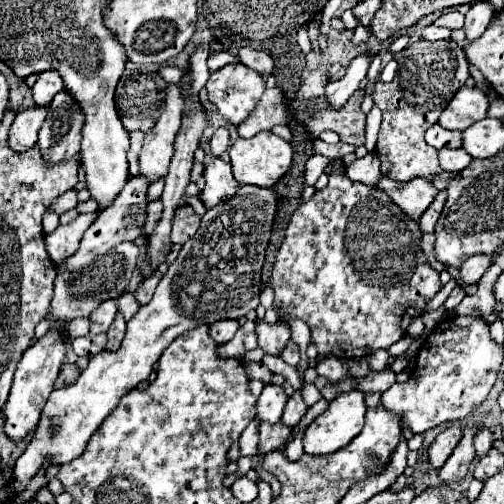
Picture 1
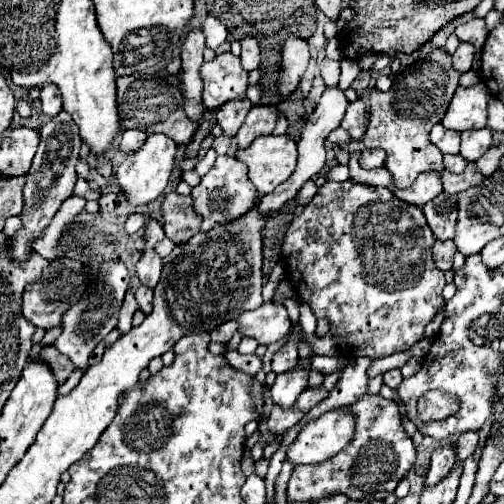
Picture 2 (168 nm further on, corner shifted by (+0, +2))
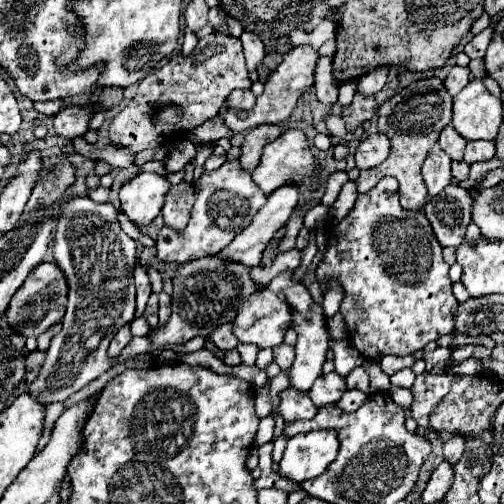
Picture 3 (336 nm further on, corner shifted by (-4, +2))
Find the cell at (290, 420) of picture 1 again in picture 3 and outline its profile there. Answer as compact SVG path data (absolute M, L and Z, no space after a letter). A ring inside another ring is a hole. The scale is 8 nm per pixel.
M328 373L320 375L308 393L318 407L324 407L328 403L336 403L344 391L346 391L346 379L340 377L338 373Z

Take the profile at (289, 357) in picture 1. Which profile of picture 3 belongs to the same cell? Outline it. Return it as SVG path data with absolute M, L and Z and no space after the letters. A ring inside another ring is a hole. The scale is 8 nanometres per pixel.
M282 343L282 345L274 347L272 351L274 351L274 361L280 365L280 369L282 369L282 371L284 371L284 369L290 369L290 365L292 365L292 361L294 361L294 347Z

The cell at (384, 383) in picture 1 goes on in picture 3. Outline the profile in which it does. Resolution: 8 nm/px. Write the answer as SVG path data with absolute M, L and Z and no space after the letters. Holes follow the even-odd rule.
M402 369L402 371L398 371L398 373L394 373L392 377L390 377L390 381L392 381L392 385L398 385L398 387L406 387L406 389L410 389L412 387L412 383L414 383L414 373L412 373L412 369Z

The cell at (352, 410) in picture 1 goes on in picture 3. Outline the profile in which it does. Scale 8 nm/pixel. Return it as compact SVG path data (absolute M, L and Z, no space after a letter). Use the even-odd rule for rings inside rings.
M310 431L288 439L280 461L280 475L292 483L304 483L326 471L338 455L338 439L334 431Z

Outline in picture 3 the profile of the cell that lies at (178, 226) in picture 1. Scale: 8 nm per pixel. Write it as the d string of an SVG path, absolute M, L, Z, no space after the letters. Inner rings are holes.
M188 181L170 185L164 197L164 207L162 207L164 223L172 227L174 231L180 231L190 219L192 205L194 205L194 187Z

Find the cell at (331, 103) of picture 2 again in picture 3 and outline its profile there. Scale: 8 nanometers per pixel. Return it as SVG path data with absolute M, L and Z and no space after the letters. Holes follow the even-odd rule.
M280 187L280 191L274 191L272 195L268 195L266 205L258 211L258 215L252 219L252 223L248 227L244 227L244 231L240 231L240 235L236 235L232 239L232 243L228 247L224 247L216 257L222 261L234 261L234 263L242 263L246 267L254 267L260 265L260 257L262 251L266 249L266 245L270 243L270 239L274 237L274 233L286 225L288 217L292 215L294 207L298 203L298 187Z

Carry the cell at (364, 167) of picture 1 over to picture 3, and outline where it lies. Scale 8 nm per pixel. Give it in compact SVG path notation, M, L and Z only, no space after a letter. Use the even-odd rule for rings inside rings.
M372 133L366 139L360 141L356 149L356 167L362 169L372 169L378 167L390 153L390 141L384 133Z

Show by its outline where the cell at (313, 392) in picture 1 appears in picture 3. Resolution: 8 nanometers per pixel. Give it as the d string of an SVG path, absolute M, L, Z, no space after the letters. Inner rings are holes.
M330 341L332 349L334 349L334 363L336 363L336 373L346 377L354 367L364 363L364 357L352 347L352 343L348 341Z

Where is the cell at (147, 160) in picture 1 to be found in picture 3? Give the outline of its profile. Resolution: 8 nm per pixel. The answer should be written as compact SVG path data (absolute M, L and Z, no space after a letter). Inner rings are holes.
M138 173L120 189L120 211L136 225L150 225L162 211L164 191L170 183L156 173Z

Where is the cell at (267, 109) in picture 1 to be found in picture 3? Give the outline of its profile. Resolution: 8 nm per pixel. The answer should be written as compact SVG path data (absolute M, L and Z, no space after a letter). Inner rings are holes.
M260 125L260 127L254 127L246 139L244 139L244 145L242 145L242 153L240 153L240 165L246 169L246 171L254 171L254 167L260 163L260 157L262 157L262 149L266 143L272 143L280 137L280 127L278 125Z

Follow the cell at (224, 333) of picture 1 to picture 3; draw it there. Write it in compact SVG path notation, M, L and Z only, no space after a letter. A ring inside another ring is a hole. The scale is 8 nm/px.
M226 323L226 325L220 325L212 335L210 339L214 341L214 345L222 351L230 351L230 349L236 349L238 345L238 339L232 335L232 325Z

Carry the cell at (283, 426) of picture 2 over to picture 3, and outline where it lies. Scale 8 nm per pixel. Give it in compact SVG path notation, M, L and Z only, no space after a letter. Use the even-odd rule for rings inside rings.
M288 387L280 393L280 415L286 421L296 419L312 419L318 413L318 407L312 403L308 391L298 391Z

